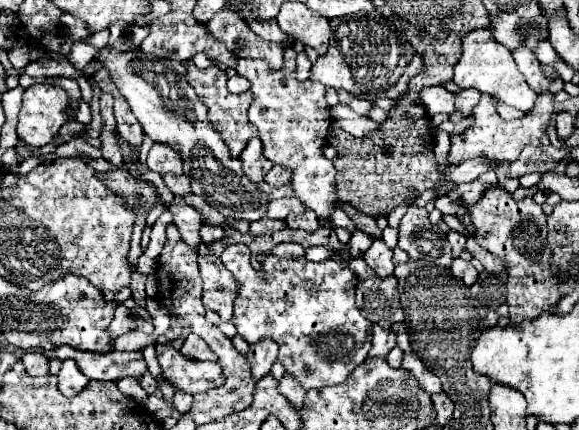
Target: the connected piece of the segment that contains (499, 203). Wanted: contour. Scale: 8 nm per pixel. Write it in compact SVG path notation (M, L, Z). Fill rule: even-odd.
M500 186L488 190L478 204L470 206L472 224L476 226L476 240L482 248L498 256L508 264L508 308L510 322L520 324L524 320L536 320L542 314L556 314L556 306L562 298L558 290L558 282L550 258L552 250L546 240L546 214L542 206L538 206L532 198L524 198L516 202L510 194L506 194Z

